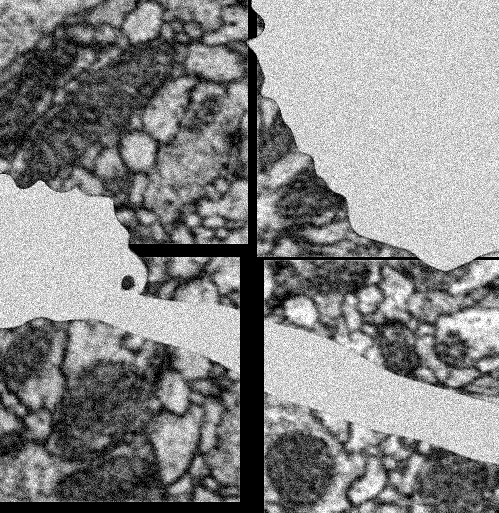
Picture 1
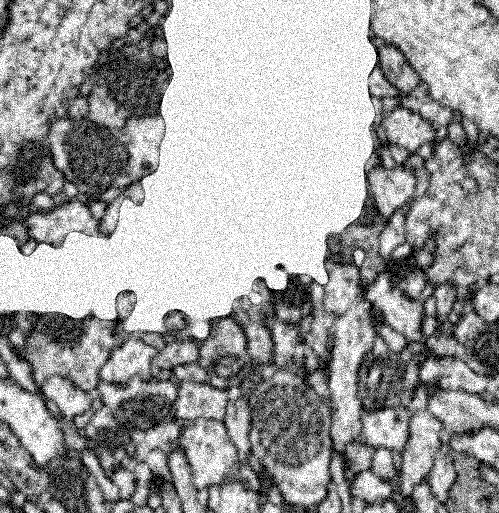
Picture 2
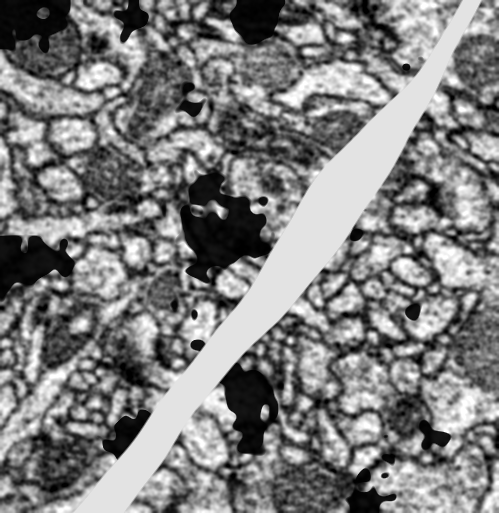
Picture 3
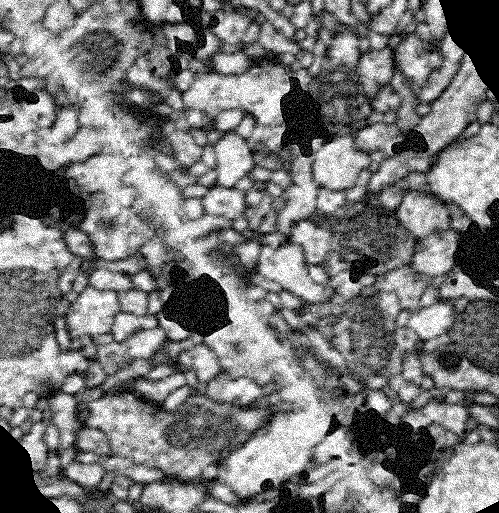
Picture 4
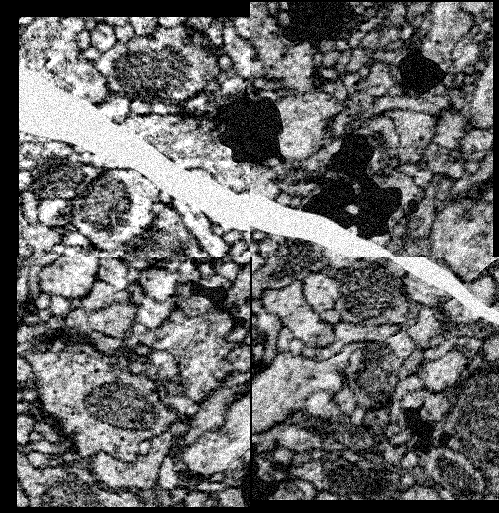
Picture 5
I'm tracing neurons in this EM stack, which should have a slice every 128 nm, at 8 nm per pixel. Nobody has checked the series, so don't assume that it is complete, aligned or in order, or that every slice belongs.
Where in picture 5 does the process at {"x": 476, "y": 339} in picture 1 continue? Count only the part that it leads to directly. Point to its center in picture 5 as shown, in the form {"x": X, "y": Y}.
{"x": 73, "y": 271}

